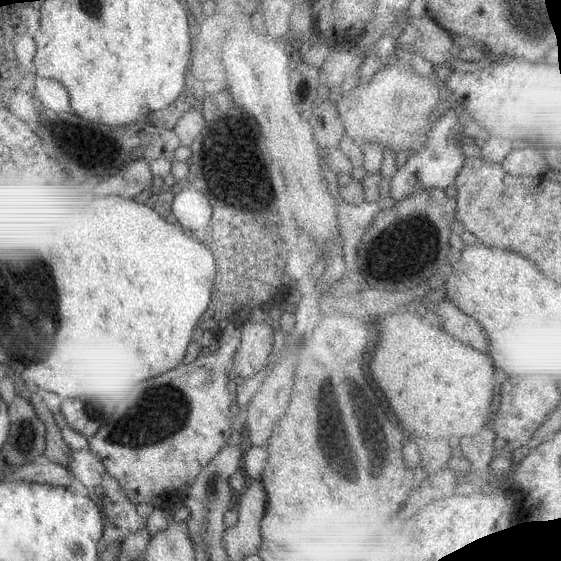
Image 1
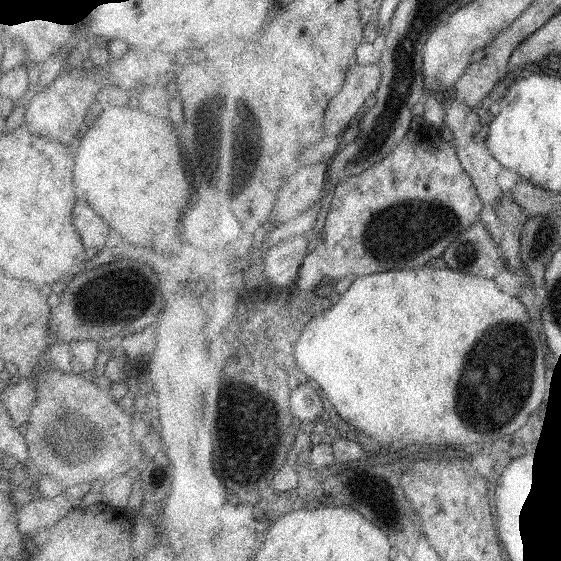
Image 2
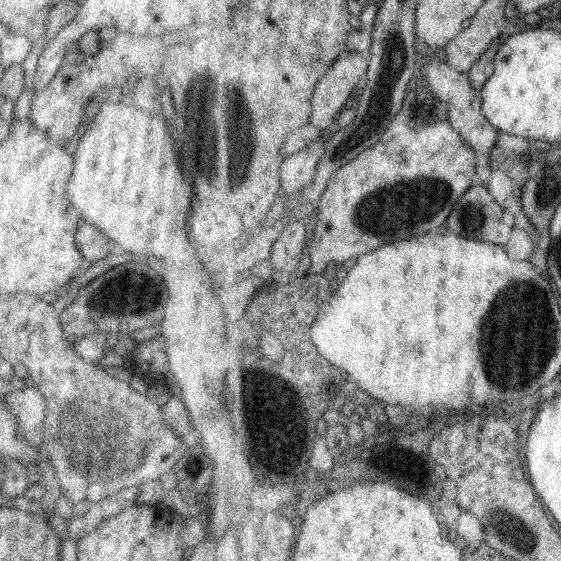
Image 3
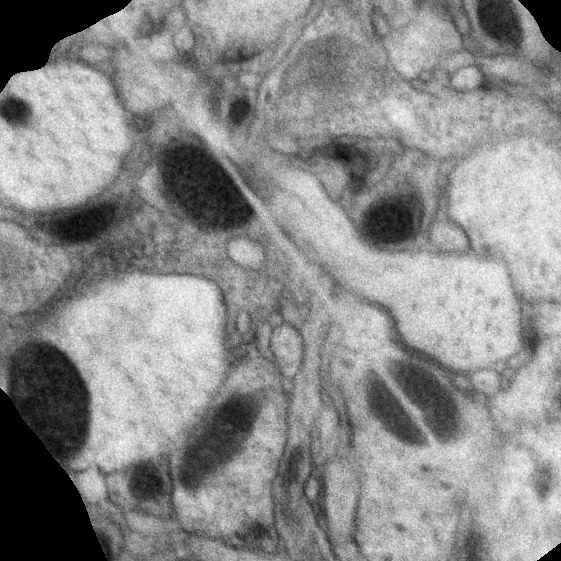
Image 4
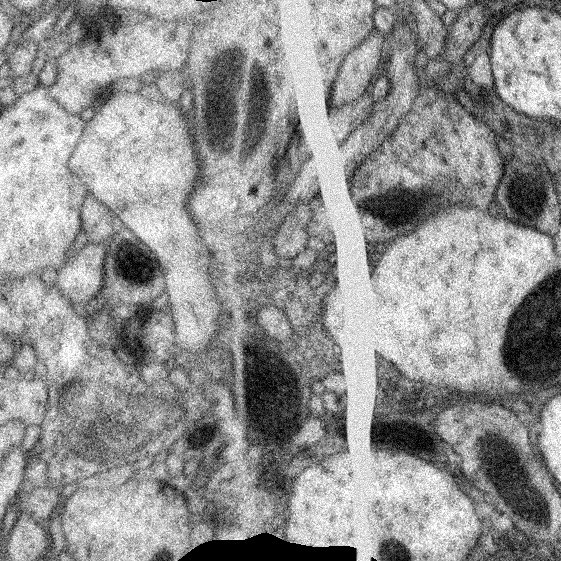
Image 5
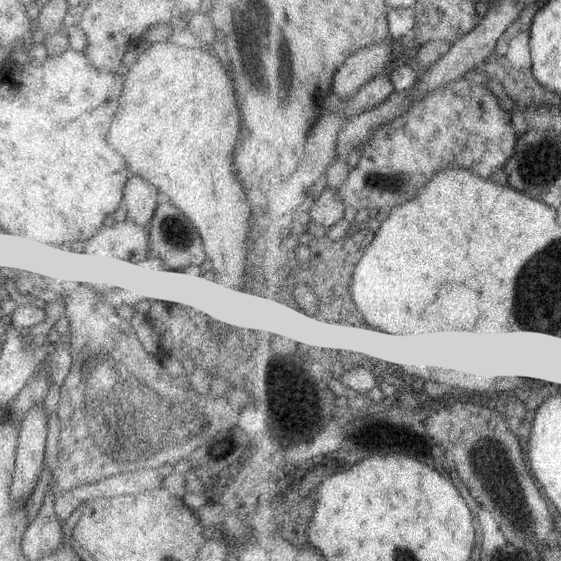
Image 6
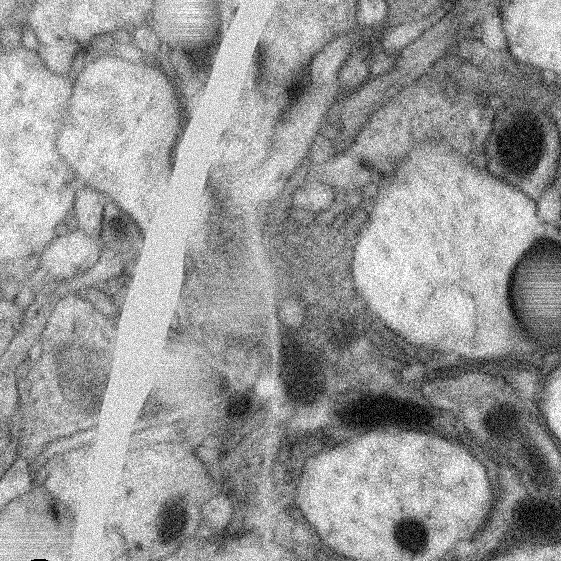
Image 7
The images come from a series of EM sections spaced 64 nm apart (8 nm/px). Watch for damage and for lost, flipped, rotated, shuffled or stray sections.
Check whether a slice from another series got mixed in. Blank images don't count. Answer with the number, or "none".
none

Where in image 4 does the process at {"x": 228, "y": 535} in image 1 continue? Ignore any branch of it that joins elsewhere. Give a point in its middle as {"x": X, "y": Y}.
{"x": 341, "y": 490}

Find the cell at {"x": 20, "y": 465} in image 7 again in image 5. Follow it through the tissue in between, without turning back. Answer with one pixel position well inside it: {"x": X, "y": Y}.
{"x": 27, "y": 542}

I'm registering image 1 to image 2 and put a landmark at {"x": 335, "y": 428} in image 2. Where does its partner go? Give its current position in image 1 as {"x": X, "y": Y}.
{"x": 155, "y": 195}

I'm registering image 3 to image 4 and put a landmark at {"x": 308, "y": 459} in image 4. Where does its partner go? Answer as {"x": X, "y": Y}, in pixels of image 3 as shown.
{"x": 332, "y": 143}

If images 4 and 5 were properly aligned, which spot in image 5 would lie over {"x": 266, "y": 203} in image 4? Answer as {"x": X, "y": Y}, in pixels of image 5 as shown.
{"x": 229, "y": 345}

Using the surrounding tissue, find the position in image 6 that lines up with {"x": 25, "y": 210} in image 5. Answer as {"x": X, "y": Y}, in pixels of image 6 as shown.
{"x": 66, "y": 188}

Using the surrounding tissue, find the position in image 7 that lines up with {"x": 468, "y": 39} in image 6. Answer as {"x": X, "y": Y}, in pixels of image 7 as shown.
{"x": 440, "y": 25}

